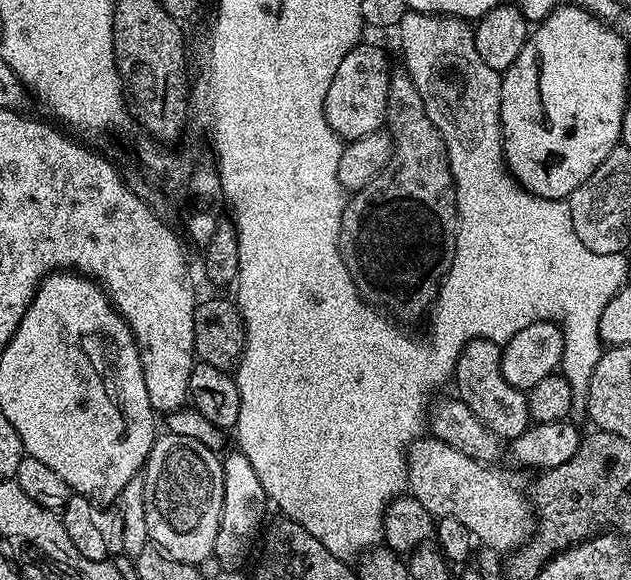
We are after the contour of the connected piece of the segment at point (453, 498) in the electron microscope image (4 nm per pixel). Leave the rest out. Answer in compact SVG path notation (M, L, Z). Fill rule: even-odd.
M422 436L407 448L409 460L408 493L434 519L454 518L467 528L478 543L493 550L512 552L529 541L535 530L535 514L527 501L509 482L504 482L488 465L455 452L451 444L443 444L432 436Z

